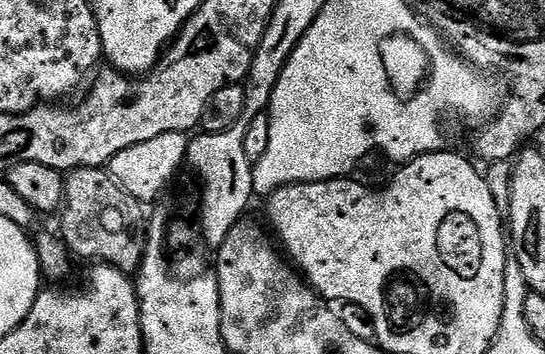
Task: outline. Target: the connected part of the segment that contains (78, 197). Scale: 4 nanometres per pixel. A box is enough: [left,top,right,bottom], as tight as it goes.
[58,168,149,274]

